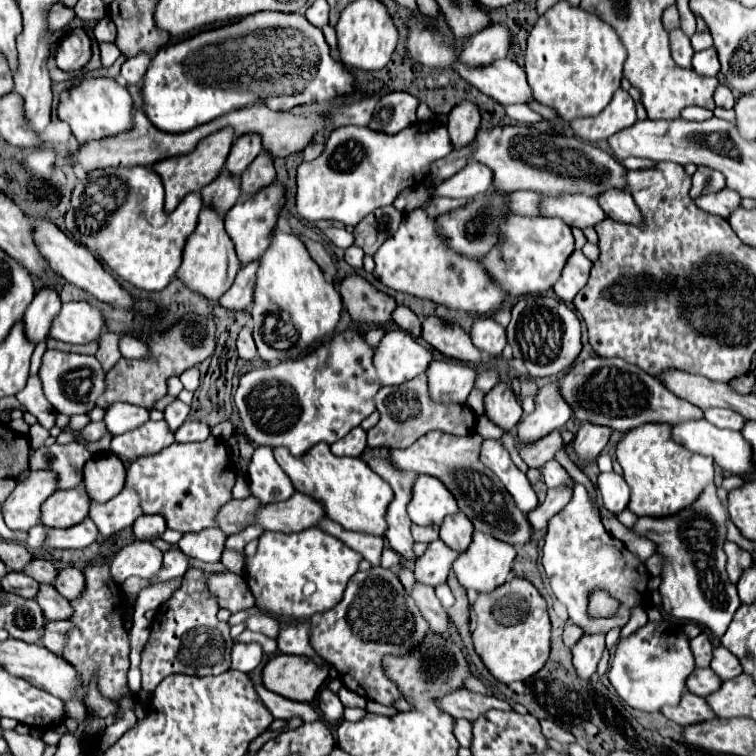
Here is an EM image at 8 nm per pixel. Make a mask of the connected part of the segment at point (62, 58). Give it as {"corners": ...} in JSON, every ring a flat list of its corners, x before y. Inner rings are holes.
{"corners":[[74,29,60,41,56,51,56,65,62,71,76,73,90,61,90,57,92,57,92,41,88,51,88,33,84,29]]}

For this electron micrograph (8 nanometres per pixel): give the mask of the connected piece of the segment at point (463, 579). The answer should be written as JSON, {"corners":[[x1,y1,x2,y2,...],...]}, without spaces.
{"corners":[[476,531,470,547,454,561,452,571,464,589,488,593,508,579,514,557,516,549,512,545]]}

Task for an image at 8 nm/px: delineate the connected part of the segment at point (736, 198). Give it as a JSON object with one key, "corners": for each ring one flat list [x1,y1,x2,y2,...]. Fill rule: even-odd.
{"corners":[[724,189,724,191,718,191,716,195,702,195,700,199,694,199,696,205,712,215,718,215,722,219,728,219,738,207,740,207,740,201,742,197,732,191,732,189]]}

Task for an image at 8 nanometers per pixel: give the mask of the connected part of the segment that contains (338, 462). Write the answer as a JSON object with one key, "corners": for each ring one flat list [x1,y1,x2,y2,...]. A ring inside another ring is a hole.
{"corners":[[318,443,302,457,292,457,286,447,274,447,278,465,292,479,296,491,312,495,326,507,326,515,350,531,364,531,370,535,384,535,384,511,392,501,390,485,376,475,362,459,340,459,332,455,328,443]]}

